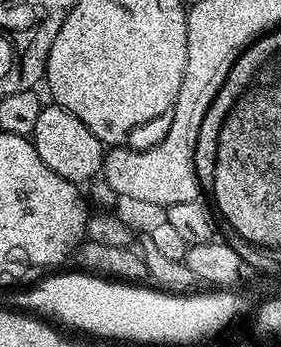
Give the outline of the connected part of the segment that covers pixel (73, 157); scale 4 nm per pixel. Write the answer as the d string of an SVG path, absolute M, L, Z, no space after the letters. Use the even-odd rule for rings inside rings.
M54 102L41 108L29 139L35 145L37 154L41 154L41 162L45 162L45 166L49 166L53 174L65 178L70 184L86 185L103 171L103 141L93 134L93 130L89 130L89 126L85 126L85 122L81 122L81 118L69 114L69 110L60 108Z

